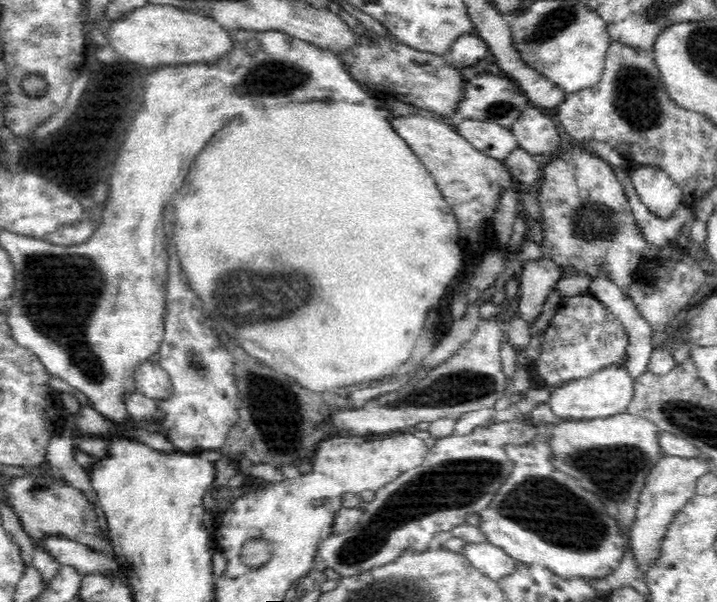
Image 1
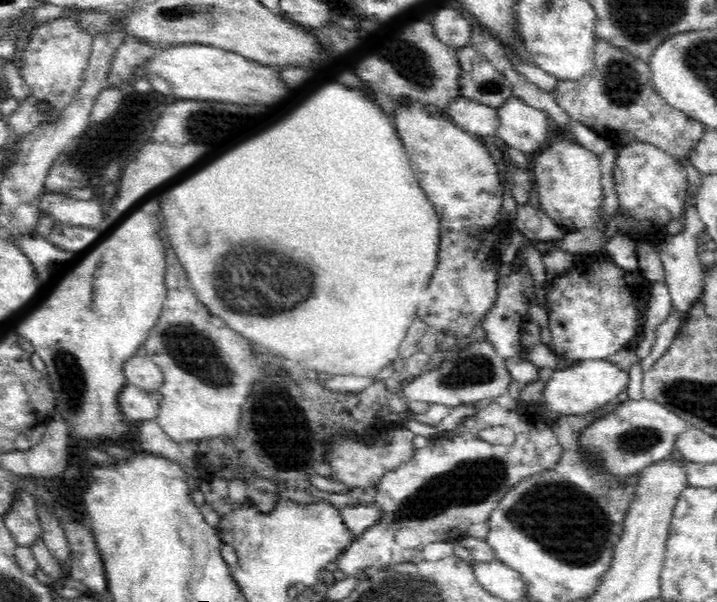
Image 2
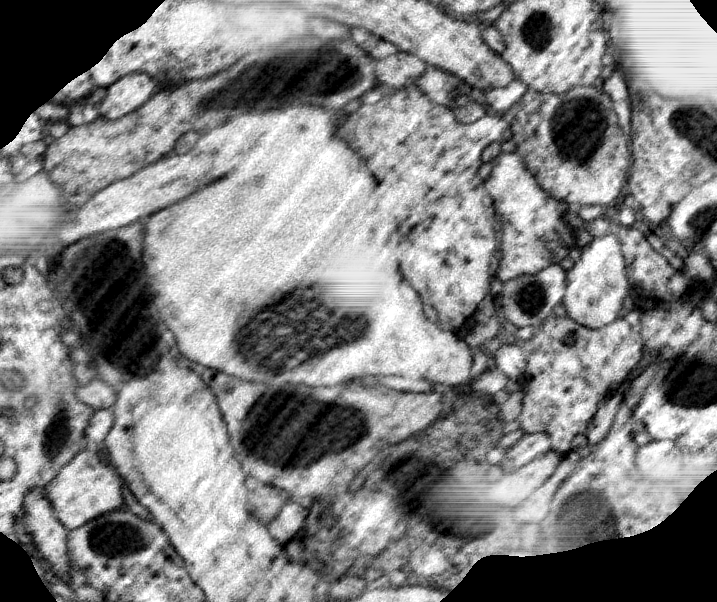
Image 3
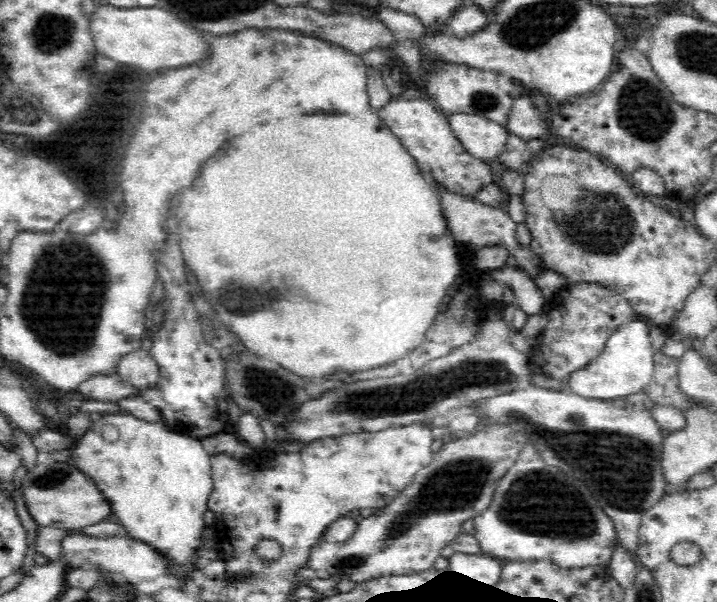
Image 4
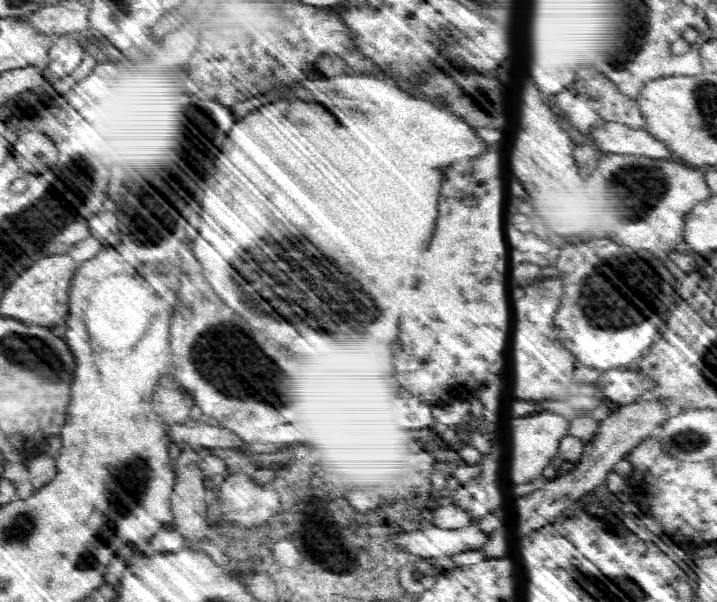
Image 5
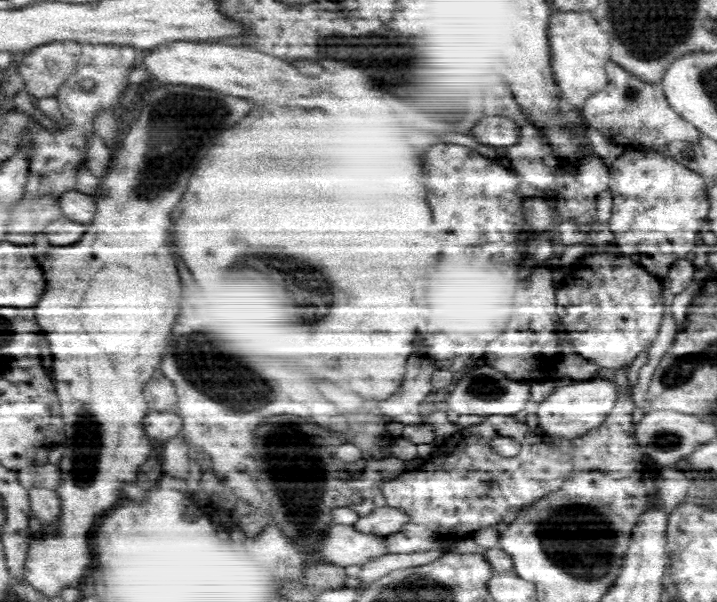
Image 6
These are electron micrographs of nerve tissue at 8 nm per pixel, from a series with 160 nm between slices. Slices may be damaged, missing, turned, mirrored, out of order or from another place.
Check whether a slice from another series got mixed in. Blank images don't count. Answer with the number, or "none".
none

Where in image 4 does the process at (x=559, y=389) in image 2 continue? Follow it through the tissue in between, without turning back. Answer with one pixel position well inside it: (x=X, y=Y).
(x=626, y=368)

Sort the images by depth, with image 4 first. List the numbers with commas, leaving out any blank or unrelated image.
4, 1, 2, 6, 3, 5

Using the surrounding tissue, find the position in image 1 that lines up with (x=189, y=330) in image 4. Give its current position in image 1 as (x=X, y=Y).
(x=189, y=332)

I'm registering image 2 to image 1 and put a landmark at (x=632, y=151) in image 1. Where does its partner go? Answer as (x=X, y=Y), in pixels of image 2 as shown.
(x=617, y=137)

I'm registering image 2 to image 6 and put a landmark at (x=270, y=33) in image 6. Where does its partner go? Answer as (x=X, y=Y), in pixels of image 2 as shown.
(x=288, y=55)

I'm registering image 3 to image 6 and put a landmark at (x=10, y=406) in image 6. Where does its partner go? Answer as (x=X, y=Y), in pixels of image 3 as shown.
(x=151, y=596)

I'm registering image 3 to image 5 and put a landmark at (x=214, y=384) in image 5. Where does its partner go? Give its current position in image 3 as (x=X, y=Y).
(x=289, y=457)

